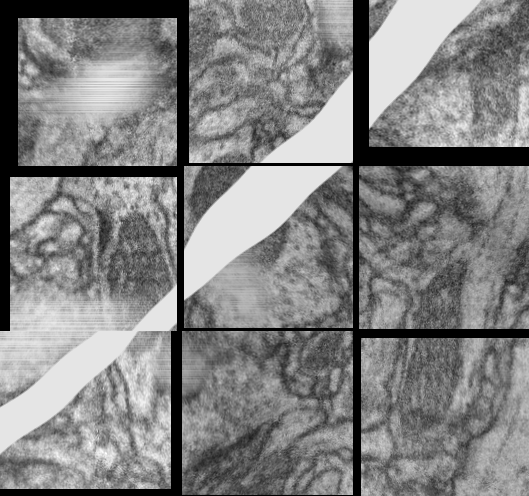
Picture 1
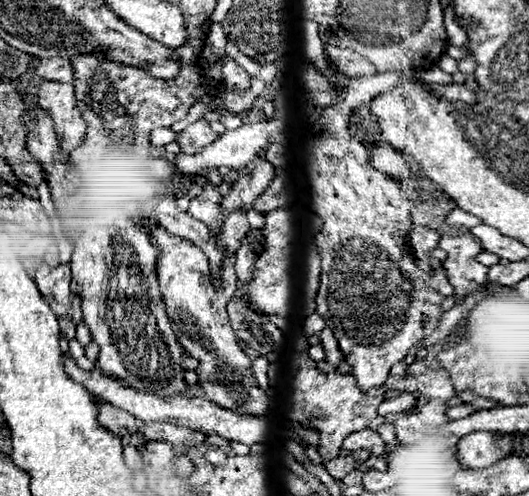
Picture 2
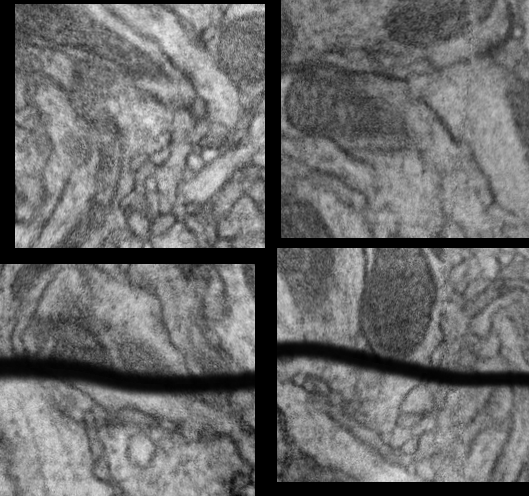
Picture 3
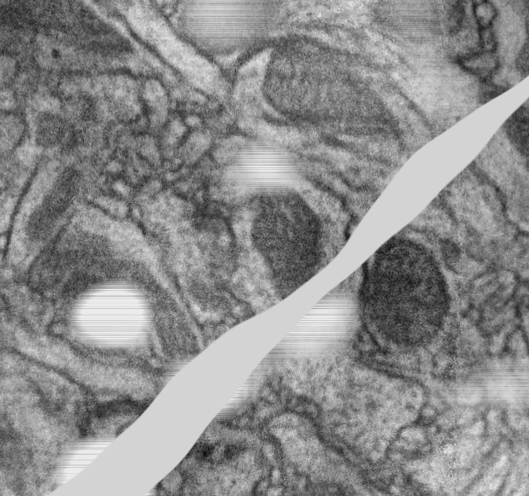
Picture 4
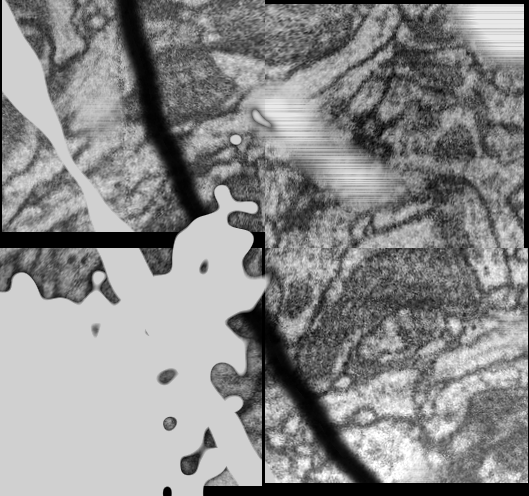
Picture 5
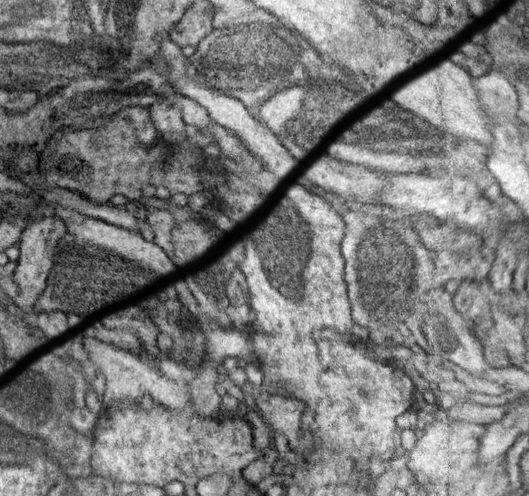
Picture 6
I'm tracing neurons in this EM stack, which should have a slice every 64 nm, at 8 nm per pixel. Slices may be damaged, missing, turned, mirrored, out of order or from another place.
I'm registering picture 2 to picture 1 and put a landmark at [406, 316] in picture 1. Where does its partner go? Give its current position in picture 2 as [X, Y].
[167, 300]

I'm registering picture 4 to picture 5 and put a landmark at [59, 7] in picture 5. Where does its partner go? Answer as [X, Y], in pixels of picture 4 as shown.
[517, 48]

